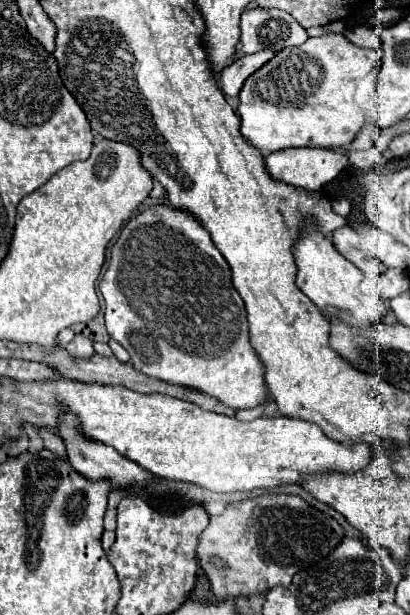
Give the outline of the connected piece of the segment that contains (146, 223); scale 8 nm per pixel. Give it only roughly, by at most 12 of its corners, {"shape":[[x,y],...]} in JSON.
{"shape":[[154,205],[100,293],[140,373],[236,411],[268,399],[230,267]]}

